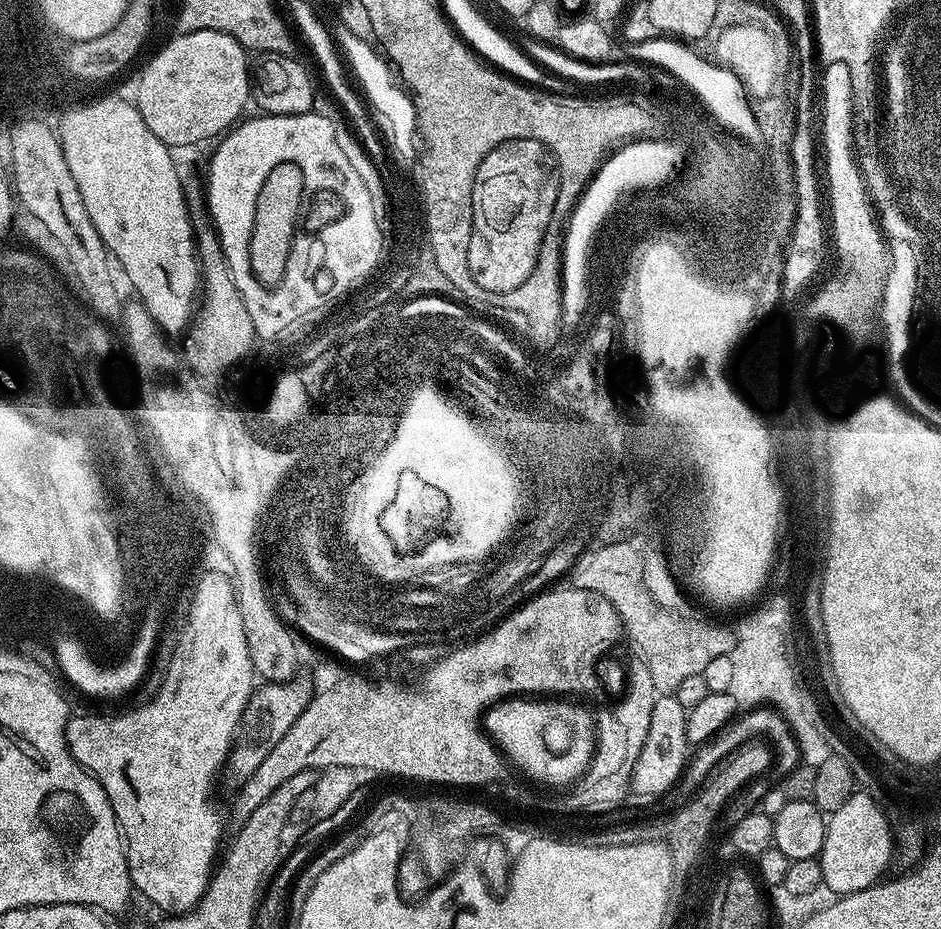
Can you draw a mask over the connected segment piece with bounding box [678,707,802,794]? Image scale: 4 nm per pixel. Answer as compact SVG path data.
M761 707L753 708L737 715L723 732L716 733L708 743L699 745L697 752L700 753L697 756L695 753L689 759L678 781L679 791L682 790L684 794L688 794L699 788L700 783L710 774L710 770L714 770L714 766L718 762L722 762L722 758L729 756L734 749L742 747L747 740L758 739L770 745L774 757L774 772L777 772L778 777L785 778L802 763L796 735L792 733L792 728L785 722L784 716L772 710L763 711Z

